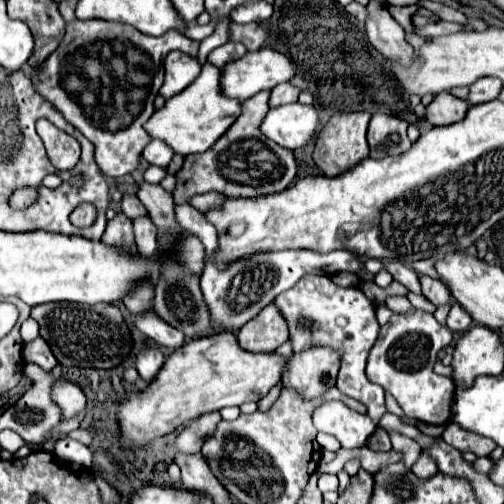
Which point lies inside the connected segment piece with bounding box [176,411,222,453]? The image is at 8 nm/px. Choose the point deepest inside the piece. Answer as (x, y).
(190, 440)

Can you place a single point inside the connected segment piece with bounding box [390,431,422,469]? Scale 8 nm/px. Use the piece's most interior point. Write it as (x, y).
(410, 450)

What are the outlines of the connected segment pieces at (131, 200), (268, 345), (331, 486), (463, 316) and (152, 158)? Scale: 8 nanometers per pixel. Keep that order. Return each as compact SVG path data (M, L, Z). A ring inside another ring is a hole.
M124 195L124 199L122 199L122 211L124 211L124 215L128 215L132 221L134 221L136 217L144 217L144 215L146 215L146 209L144 209L144 205L140 203L140 199L138 199L136 195Z
M272 303L268 309L262 309L252 321L248 321L248 325L244 325L236 337L244 349L254 353L268 353L288 341L288 323L284 321L280 309L276 309Z
M320 475L318 488L324 491L338 491L338 477L336 475Z
M454 303L450 313L448 313L448 323L446 323L448 329L452 333L462 333L462 331L466 331L470 327L470 323L472 323L472 319L468 317L468 313L460 305Z
M150 139L150 143L144 147L144 159L150 163L150 165L158 165L158 167L166 167L172 159L172 149L168 149L168 145L164 145L164 141L156 141L156 139Z

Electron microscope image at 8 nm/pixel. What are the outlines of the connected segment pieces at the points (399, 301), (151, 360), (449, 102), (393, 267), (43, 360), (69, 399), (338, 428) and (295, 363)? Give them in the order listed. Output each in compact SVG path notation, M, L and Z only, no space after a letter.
M388 297L386 299L386 307L390 311L394 311L394 313L408 313L408 311L412 311L412 305L410 305L410 301L406 297Z
M146 349L146 351L138 353L138 357L136 357L136 369L146 385L156 379L162 365L164 365L164 355L158 349Z
M438 93L432 103L426 107L426 121L430 125L448 125L464 119L468 111L468 103L464 99L458 99L450 93Z
M384 261L384 269L394 277L394 281L406 285L406 287L408 287L410 291L414 291L414 293L420 293L418 275L416 275L410 267L402 265L400 261Z
M42 337L23 344L22 357L26 363L36 363L44 371L52 371L58 365L56 357L50 353L50 347Z
M62 381L54 387L54 401L58 401L64 409L64 417L72 417L86 405L86 397L82 389L70 381Z
M326 401L314 411L314 425L318 431L334 435L346 449L366 447L368 437L376 431L376 423L358 411L348 409L340 401Z
M312 347L294 353L282 377L282 387L294 387L304 399L320 397L336 383L340 353L332 347Z

